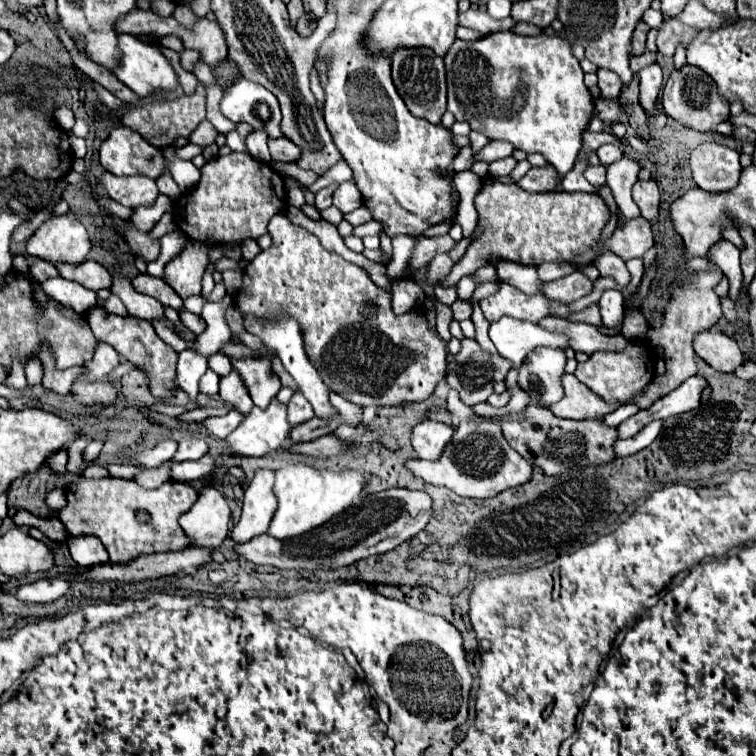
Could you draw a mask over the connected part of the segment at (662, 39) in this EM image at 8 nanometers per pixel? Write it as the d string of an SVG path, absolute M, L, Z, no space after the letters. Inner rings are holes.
M666 18L656 36L658 52L666 58L672 58L676 48L678 46L688 48L688 44L696 38L696 34L698 34L696 28L682 24L678 18Z

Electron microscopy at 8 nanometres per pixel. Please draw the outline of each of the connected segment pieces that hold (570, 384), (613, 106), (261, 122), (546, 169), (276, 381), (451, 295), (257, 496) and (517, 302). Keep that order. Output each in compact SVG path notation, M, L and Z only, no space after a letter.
M574 374L564 376L564 398L550 406L550 410L560 416L560 418L570 418L570 420L596 420L604 418L606 414L614 412L612 404L606 400L600 400L600 396L594 396L594 392L576 380Z
M596 100L596 116L604 122L616 122L622 118L622 106L616 100Z
M246 78L236 80L224 94L220 110L232 122L248 122L254 130L266 130L268 136L282 136L278 100L256 82L248 82Z
M548 164L542 168L530 168L528 174L518 182L518 186L528 192L550 192L558 188L558 182L560 180L556 180L556 168Z
M230 358L232 368L240 374L244 380L244 386L252 398L252 402L258 408L266 408L270 400L278 394L282 388L278 374L272 370L272 364L268 358L254 360L254 358Z
M436 287L434 288L434 295L439 300L445 305L452 305L458 298L457 298L457 292L456 288L441 288L441 291L436 291Z
M258 470L244 494L242 516L230 530L234 542L248 542L268 530L272 514L276 512L276 496L272 492L274 472Z
M500 284L500 290L496 294L480 302L480 308L490 323L498 321L504 315L530 322L552 316L552 312L548 312L546 296L524 296L524 292L512 288L510 284Z

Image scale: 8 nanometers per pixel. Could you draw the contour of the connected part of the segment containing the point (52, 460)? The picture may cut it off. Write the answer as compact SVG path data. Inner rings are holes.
M60 450L60 452L56 452L56 456L50 456L50 458L46 460L46 466L48 466L54 474L58 474L60 478L64 478L64 474L66 474L66 460L68 460L66 450Z

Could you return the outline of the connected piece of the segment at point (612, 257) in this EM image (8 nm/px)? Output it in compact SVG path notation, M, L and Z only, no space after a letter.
M606 250L604 256L600 256L594 264L600 270L600 276L612 276L618 282L618 286L628 286L630 272L628 272L624 260L618 258L614 252Z

